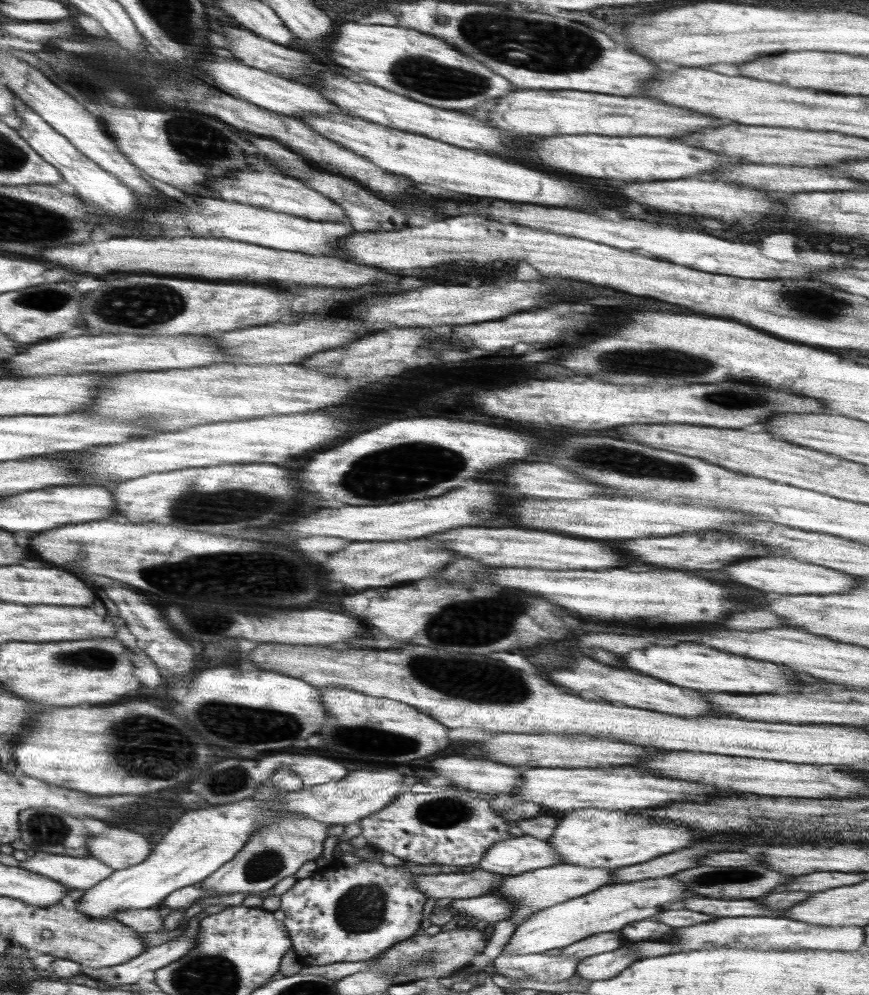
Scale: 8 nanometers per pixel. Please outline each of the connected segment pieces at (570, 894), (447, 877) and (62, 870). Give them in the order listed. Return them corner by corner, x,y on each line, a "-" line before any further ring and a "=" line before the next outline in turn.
562,864
562,866
550,866
550,868
538,868
534,872
528,874
520,874
520,876
508,876
502,886
498,888
498,894
508,896
510,901
522,902
522,908
514,912
512,920
515,924
522,924
524,918
528,918
530,914
544,910
546,906
554,906
558,902
588,894
590,890
596,890
604,884
610,884
614,880
614,870
610,868
586,868
586,866
574,866
574,864
=
480,868
474,870
476,872
422,874
416,876
414,885
426,894
427,898
456,899
486,895
504,880
500,873
484,872
=
35,854
20,862
26,870
46,874
68,887
85,891
112,876
116,871
96,857
73,857
62,854

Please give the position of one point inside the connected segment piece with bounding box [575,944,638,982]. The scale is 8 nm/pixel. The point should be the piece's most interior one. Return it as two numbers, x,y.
600,966

